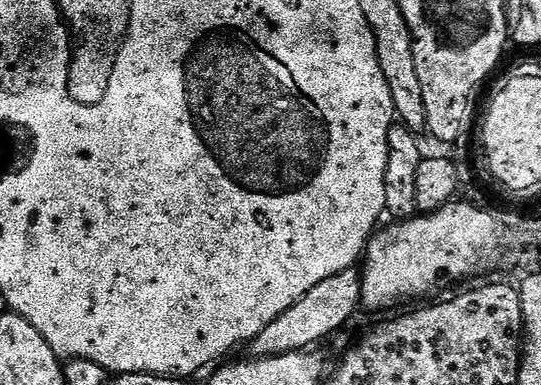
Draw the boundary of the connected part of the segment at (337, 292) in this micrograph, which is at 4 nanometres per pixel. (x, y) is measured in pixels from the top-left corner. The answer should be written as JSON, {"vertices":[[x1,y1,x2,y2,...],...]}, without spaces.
{"vertices":[[357,270,336,273,320,285,308,289,296,305,284,309,268,329,260,329,260,333,248,344,249,354,259,359,267,359,273,355,287,355,293,351,304,351,313,348,314,343,334,335,362,307,362,277]]}

